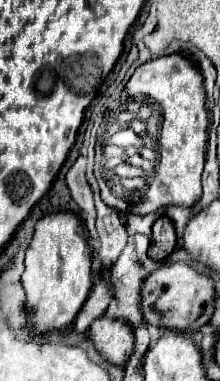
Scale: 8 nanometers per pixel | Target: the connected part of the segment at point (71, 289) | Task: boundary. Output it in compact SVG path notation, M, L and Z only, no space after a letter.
M61 211L47 215L35 223L35 233L25 255L25 271L21 283L27 293L27 315L33 333L61 329L73 323L91 291L91 247L83 223L77 215Z

